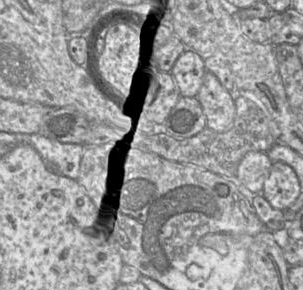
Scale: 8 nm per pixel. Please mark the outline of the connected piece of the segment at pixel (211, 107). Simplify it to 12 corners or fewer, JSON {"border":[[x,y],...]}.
{"border":[[206,72],[196,96],[206,126],[226,132],[236,106],[229,91]]}

